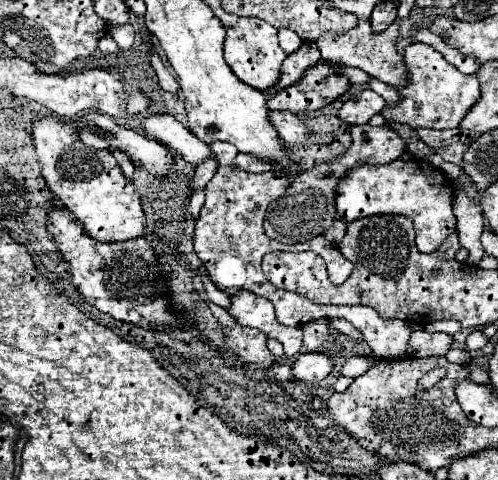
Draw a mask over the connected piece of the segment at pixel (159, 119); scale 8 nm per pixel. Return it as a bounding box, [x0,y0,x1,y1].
[142,114,214,164]

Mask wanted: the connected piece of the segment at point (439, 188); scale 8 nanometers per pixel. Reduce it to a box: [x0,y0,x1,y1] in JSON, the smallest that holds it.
[336,158,454,252]

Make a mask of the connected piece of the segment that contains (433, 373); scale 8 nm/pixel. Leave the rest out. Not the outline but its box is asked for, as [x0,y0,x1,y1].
[418,368,446,390]

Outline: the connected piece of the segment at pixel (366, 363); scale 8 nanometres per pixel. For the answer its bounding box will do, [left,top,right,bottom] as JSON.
[342,356,376,378]

